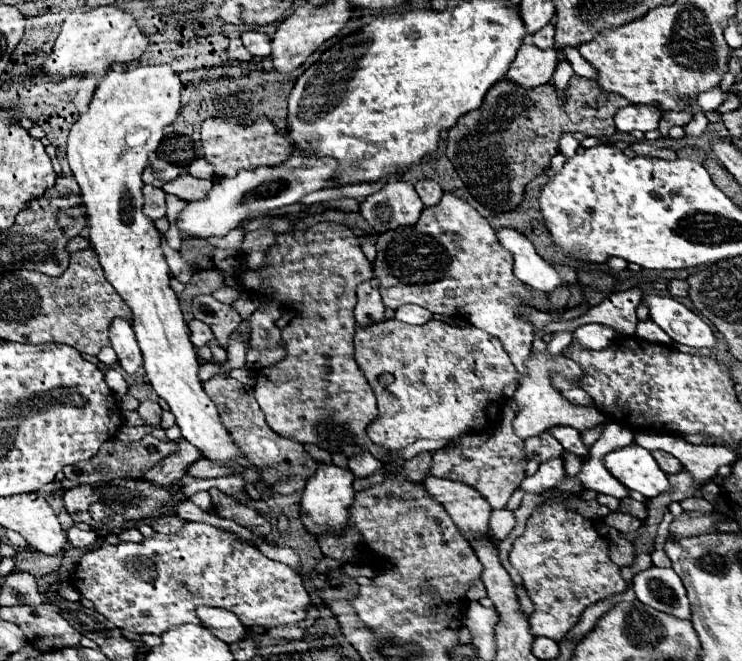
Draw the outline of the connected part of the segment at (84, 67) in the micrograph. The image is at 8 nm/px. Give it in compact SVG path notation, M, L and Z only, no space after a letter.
M119 5L85 7L83 11L67 13L53 47L53 55L43 63L43 69L59 77L103 75L111 63L139 59L147 45L149 39L141 33L137 19L129 11L123 11Z

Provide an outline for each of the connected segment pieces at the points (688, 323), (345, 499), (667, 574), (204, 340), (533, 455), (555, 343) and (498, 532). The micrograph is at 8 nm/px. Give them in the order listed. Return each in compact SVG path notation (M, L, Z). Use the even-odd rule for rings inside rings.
M645 295L643 301L649 305L651 319L665 329L665 333L681 345L689 347L713 347L715 335L711 327L683 303L673 297Z
M317 463L317 471L307 481L307 487L301 497L301 521L311 535L327 533L329 527L341 529L347 523L347 519L349 519L347 507L353 503L353 495L355 495L353 493L353 479L355 479L355 475L351 469L345 469L339 465Z
M649 567L633 577L633 589L641 603L671 613L681 619L689 619L689 601L685 587L671 567Z
M193 319L189 323L189 331L191 331L191 343L195 347L203 347L203 345L209 345L213 341L213 331L209 329L209 325L205 325L199 319Z
M545 431L543 435L525 439L525 455L529 459L537 459L539 463L543 463L555 455L561 455L561 453L563 453L561 443L549 431Z
M561 331L561 333L555 333L555 335L553 335L553 339L549 341L547 349L549 349L553 355L557 355L557 353L561 353L569 343L571 343L571 331Z
M497 509L497 511L491 513L491 535L493 535L497 541L501 541L501 539L505 539L505 537L513 531L515 523L517 523L517 521L515 521L513 511Z

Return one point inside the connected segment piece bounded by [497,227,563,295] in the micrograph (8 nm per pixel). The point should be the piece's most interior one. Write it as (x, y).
(529, 268)

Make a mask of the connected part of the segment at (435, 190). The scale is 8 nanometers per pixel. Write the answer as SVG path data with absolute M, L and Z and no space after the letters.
M421 179L415 183L415 191L419 193L421 201L425 203L425 207L431 207L431 205L437 205L441 195L443 195L443 189L437 181L433 179Z

